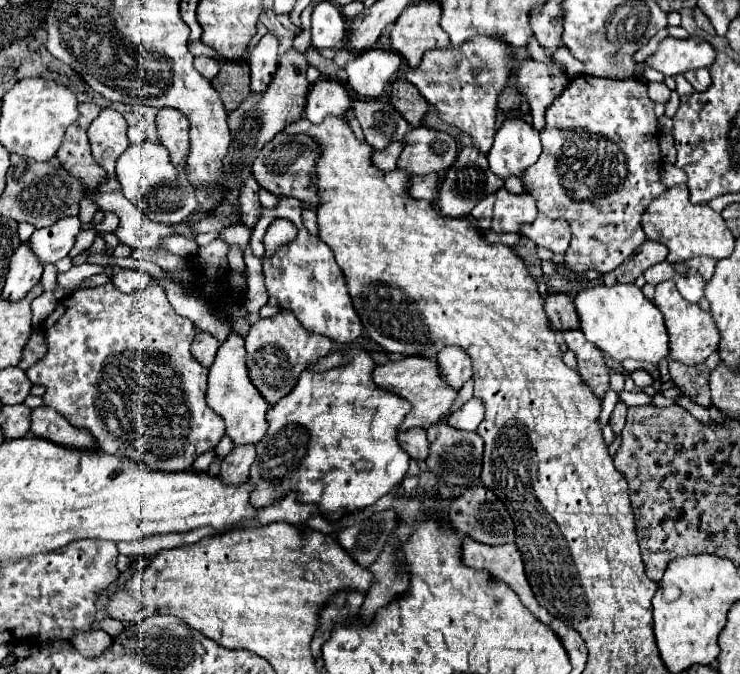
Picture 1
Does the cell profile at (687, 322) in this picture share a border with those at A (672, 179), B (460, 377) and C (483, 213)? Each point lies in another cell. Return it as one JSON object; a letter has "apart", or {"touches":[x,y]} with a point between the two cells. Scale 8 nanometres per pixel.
{"A":"apart","B":"apart","C":"apart"}

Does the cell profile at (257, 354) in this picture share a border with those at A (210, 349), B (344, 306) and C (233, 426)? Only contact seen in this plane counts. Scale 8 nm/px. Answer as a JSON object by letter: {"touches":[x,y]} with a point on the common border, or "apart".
{"A":"apart","B":{"touches":[308,329]},"C":{"touches":[249,375]}}

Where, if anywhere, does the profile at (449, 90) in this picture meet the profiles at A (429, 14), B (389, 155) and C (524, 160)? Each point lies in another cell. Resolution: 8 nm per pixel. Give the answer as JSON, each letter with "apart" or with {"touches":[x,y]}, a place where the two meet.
{"A":{"touches":[424,53]},"B":"apart","C":{"touches":[492,141]}}

